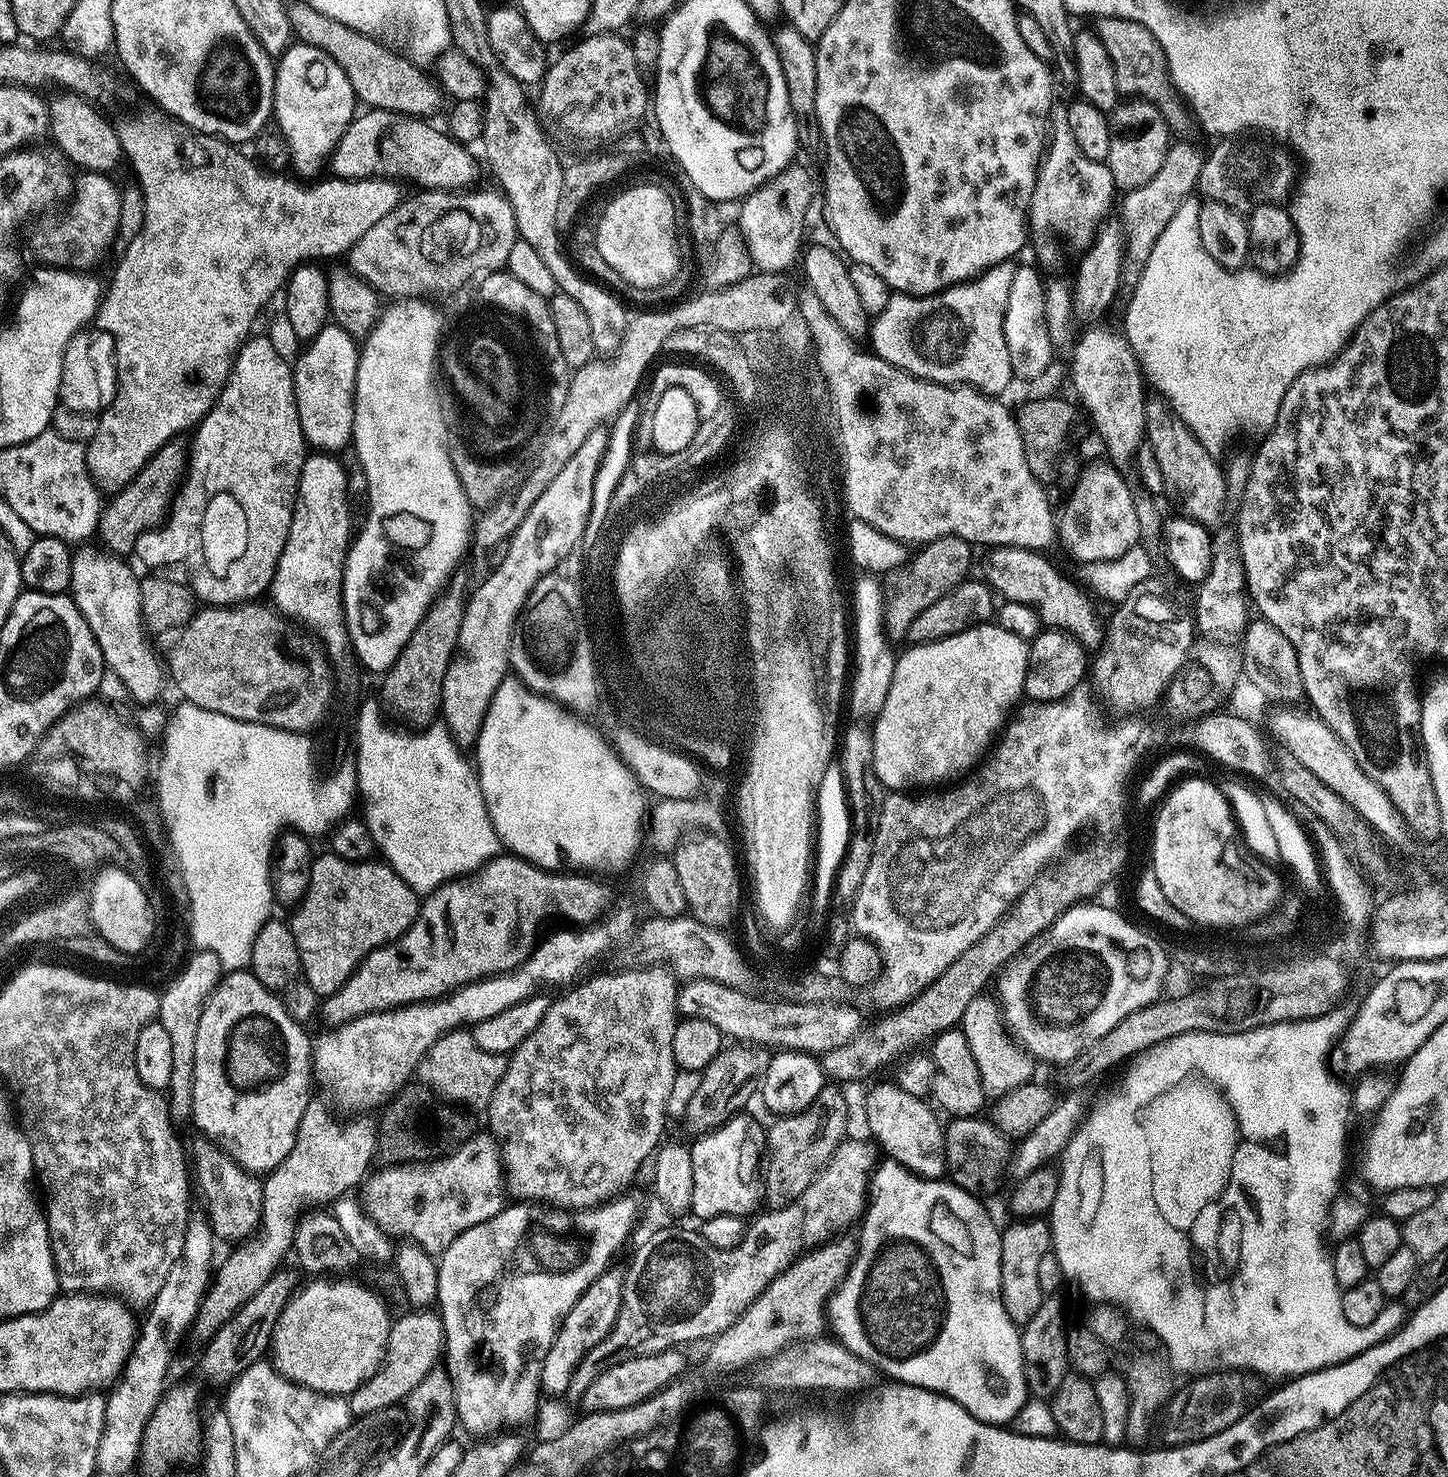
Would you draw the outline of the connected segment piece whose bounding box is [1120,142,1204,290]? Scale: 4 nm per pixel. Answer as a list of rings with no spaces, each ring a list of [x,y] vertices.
[[[1182,142],[1173,143],[1166,154],[1162,169],[1154,174],[1150,182],[1137,190],[1123,195],[1120,220],[1122,222],[1122,243],[1124,245],[1124,265],[1120,271],[1120,282],[1125,289],[1131,290],[1138,286],[1142,278],[1142,270],[1146,270],[1146,262],[1150,262],[1150,253],[1154,250],[1154,242],[1158,242],[1162,231],[1170,219],[1178,212],[1182,202],[1188,200],[1199,185],[1203,153],[1197,148]]]

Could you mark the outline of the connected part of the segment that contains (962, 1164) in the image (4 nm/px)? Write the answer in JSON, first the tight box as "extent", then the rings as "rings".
{"extent":[944,1119,1014,1198],"rings":[[[949,1119],[944,1129],[944,1137],[948,1163],[946,1176],[951,1183],[957,1184],[959,1188],[977,1198],[985,1198],[984,1196],[999,1190],[1000,1183],[1004,1180],[1004,1171],[1007,1173],[1010,1168],[1014,1144],[992,1125],[991,1119]]]}

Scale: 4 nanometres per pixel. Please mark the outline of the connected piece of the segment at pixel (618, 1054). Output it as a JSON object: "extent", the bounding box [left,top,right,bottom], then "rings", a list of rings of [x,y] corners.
{"extent":[486,966,678,1210],"rings":[[[653,966],[651,968],[630,968],[627,970],[615,970],[616,972],[604,972],[601,976],[592,976],[589,980],[581,982],[577,988],[575,986],[569,987],[568,993],[565,996],[560,996],[557,1000],[553,999],[549,1003],[546,1014],[542,1018],[542,1022],[538,1022],[538,1026],[526,1037],[521,1044],[513,1050],[507,1057],[508,1065],[506,1070],[502,1074],[502,1078],[498,1082],[498,1086],[494,1090],[494,1094],[490,1098],[488,1107],[486,1109],[486,1115],[488,1115],[488,1128],[487,1131],[490,1133],[493,1140],[496,1141],[500,1149],[500,1163],[504,1169],[504,1183],[506,1185],[506,1192],[509,1197],[515,1198],[520,1202],[539,1202],[545,1206],[551,1206],[553,1208],[563,1208],[565,1210],[579,1210],[581,1208],[597,1208],[600,1204],[606,1204],[609,1200],[619,1197],[620,1192],[636,1175],[640,1172],[640,1167],[644,1163],[646,1165],[653,1159],[654,1153],[660,1148],[662,1144],[662,1138],[660,1135],[664,1132],[664,1120],[669,1119],[667,1111],[667,1098],[670,1095],[670,1088],[674,1085],[674,1078],[678,1071],[676,1063],[674,1062],[674,1030],[678,1023],[678,1013],[676,1010],[676,994],[678,991],[678,980],[677,977],[673,976],[669,969],[663,966]]]}

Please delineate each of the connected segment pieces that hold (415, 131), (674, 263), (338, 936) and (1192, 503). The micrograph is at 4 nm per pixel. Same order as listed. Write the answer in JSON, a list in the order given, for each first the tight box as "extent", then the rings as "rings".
[{"extent":[330,109,480,191],"rings":[[[386,109],[364,110],[348,125],[330,157],[330,172],[342,180],[383,178],[397,182],[410,180],[424,190],[461,191],[471,187],[480,170],[465,145],[431,125],[423,117],[406,116]]]},{"extent":[594,182,682,288],"rings":[[[639,182],[620,192],[604,208],[600,221],[594,224],[598,254],[606,258],[606,266],[610,266],[624,280],[627,287],[663,288],[679,274],[682,253],[676,244],[677,224],[675,222],[674,205],[670,196],[658,185]]]},{"extent":[290,854,422,998],"rings":[[[331,854],[317,855],[312,861],[310,886],[302,902],[291,913],[290,927],[294,942],[298,942],[302,979],[321,998],[339,990],[375,948],[397,940],[414,923],[420,912],[422,900],[418,893],[388,863],[372,863],[344,860]]]},{"extent":[1145,399,1228,530],"rings":[[[1145,399],[1146,443],[1154,450],[1158,466],[1162,469],[1163,495],[1168,496],[1175,511],[1188,520],[1198,522],[1203,528],[1216,530],[1224,520],[1224,507],[1228,504],[1228,484],[1224,481],[1221,461],[1194,438],[1194,434],[1176,417],[1163,399]]]}]

